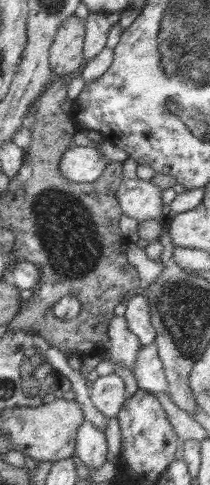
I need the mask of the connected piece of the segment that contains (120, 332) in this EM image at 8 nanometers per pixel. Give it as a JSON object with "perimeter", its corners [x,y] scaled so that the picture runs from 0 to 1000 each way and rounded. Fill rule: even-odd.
{"perimeter":[[[538,652],[514,670],[510,691],[538,744],[567,744],[629,767],[657,724],[681,711],[667,711],[652,691],[605,674],[595,652]]]}

